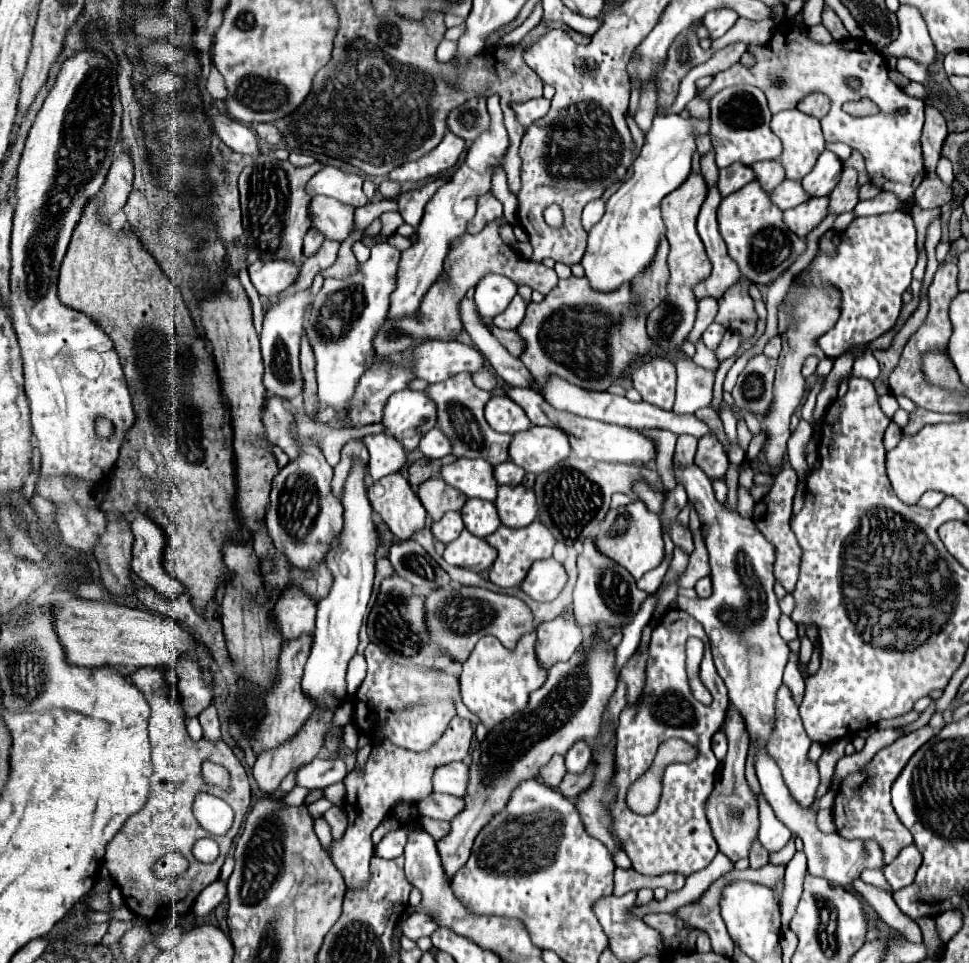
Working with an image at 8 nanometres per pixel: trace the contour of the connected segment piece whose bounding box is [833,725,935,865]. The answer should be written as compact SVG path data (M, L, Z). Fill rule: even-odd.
M925 725L917 731L907 733L893 745L881 749L861 771L855 771L843 779L839 793L835 797L833 819L835 819L837 833L843 835L845 839L877 839L877 843L881 843L883 855L885 855L885 865L891 863L903 847L913 843L909 829L903 827L903 823L899 821L893 805L891 805L891 783L901 773L901 769L907 765L911 755L921 745L925 745L933 735L935 735L935 731L929 725Z

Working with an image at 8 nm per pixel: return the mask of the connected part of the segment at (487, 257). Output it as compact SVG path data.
M501 217L501 219L495 219L493 223L489 223L481 233L477 235L461 235L449 255L445 257L445 275L447 277L439 277L431 289L427 291L427 295L423 297L421 301L421 307L419 307L419 313L415 311L413 315L403 315L403 317L397 317L397 319L387 319L375 339L373 339L373 349L377 355L393 355L393 353L401 353L417 343L421 343L423 339L437 339L437 341L451 341L455 339L463 325L461 325L461 317L459 317L459 305L461 305L461 299L465 297L467 289L469 287L475 287L477 281L487 275L487 273L499 273L499 275L505 275L509 277L511 281L515 281L517 285L529 285L531 289L547 295L555 285L557 285L557 273L553 269L547 269L543 263L537 263L537 261L527 261L527 259L521 259L521 257L515 257L515 251L505 245L499 237L499 229L501 225L505 225L507 219Z

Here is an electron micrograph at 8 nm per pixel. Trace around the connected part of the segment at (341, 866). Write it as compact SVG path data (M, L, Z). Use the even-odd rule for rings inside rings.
M453 717L445 733L429 751L405 751L403 747L397 747L395 743L389 743L385 739L381 745L375 745L369 759L365 761L363 767L355 767L345 779L347 795L345 795L345 811L349 815L349 807L355 809L355 815L349 815L349 827L345 835L339 841L333 841L329 847L329 857L333 865L339 869L339 873L345 879L345 885L349 889L361 889L369 881L369 859L373 855L373 843L371 843L371 833L373 829L387 817L391 815L393 807L401 801L411 801L417 803L419 799L427 797L431 793L431 777L433 771L439 765L451 763L451 761L463 761L469 755L473 739L473 729L467 719Z

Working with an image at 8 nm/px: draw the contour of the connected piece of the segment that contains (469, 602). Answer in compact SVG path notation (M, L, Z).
M441 587L437 591L431 591L423 601L429 639L441 645L443 655L451 657L455 663L463 663L483 635L495 635L507 649L513 649L521 635L533 631L533 615L521 599L501 595L489 589Z

